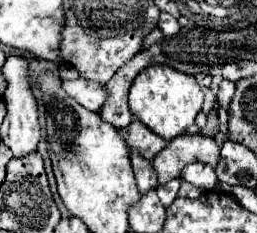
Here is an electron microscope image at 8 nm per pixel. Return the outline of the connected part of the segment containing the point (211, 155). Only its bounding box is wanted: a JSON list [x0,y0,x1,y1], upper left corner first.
[152,134,220,186]

